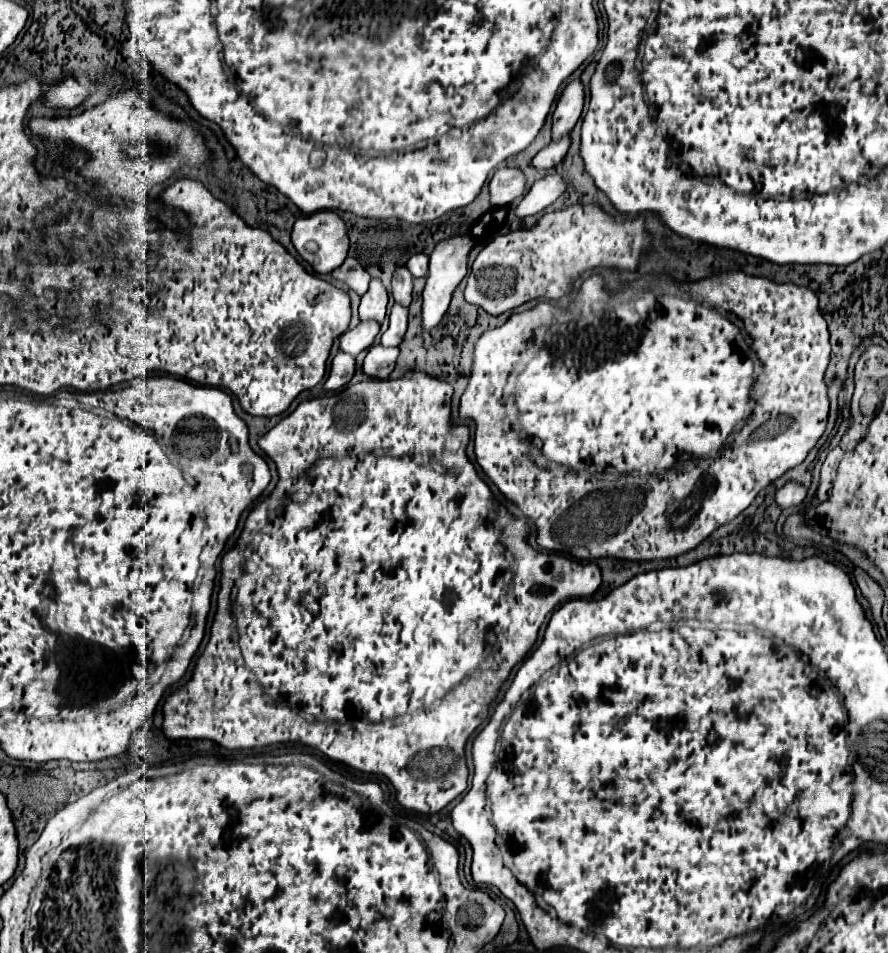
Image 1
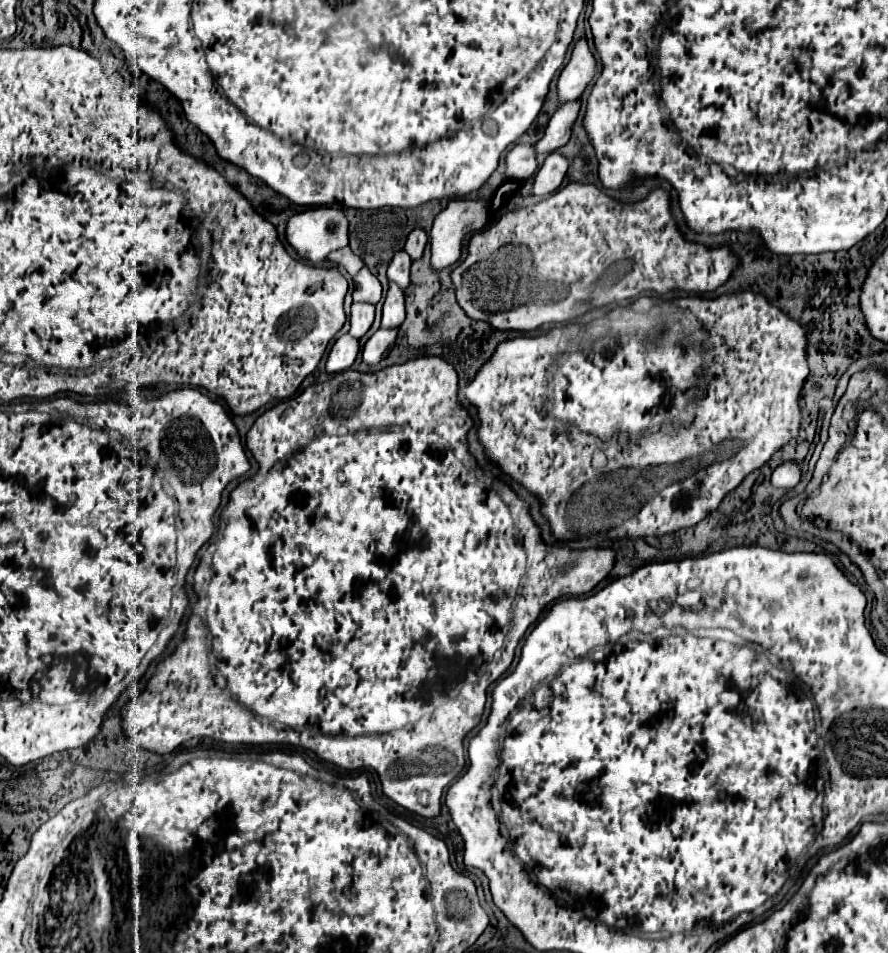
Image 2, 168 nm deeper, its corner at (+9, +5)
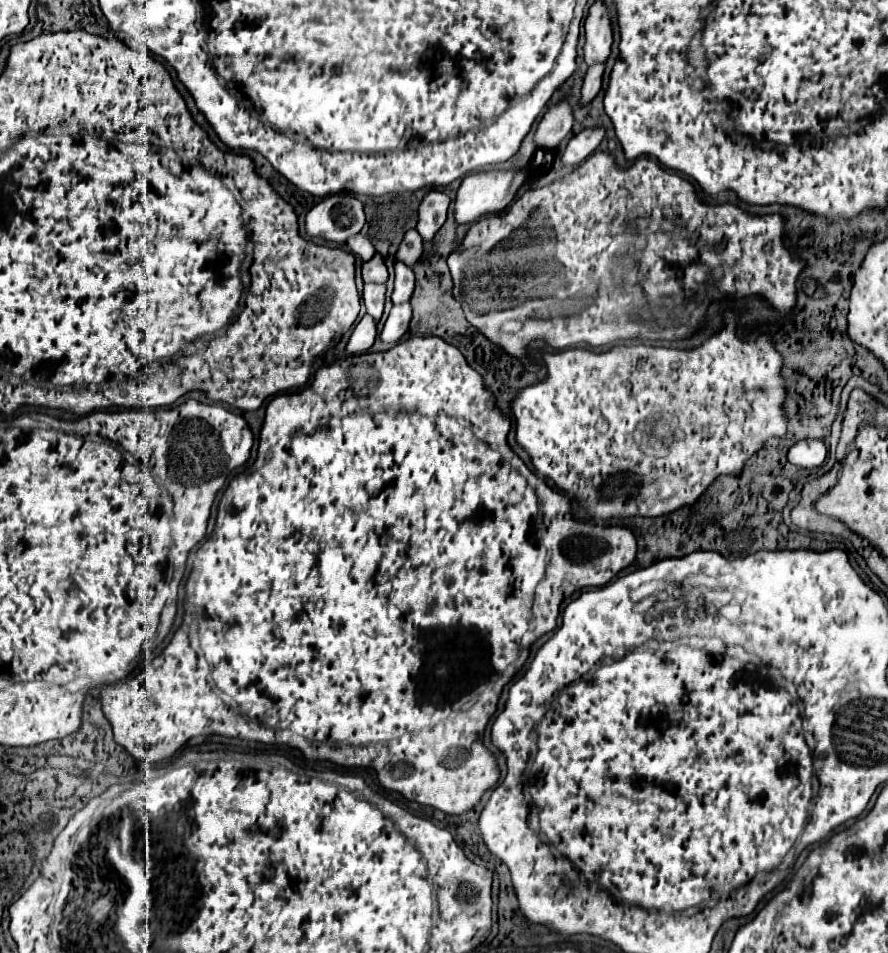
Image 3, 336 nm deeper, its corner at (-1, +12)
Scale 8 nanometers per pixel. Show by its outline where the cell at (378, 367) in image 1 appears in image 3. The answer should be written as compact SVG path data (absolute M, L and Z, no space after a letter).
M409 304L393 306L391 314L385 322L385 328L381 332L381 340L389 346L397 344L401 340L401 336L409 330L409 322L411 322L411 306Z

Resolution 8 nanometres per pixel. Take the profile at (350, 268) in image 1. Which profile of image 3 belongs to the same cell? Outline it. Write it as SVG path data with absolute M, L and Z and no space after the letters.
M361 234L351 236L351 238L347 240L347 248L349 248L355 256L359 256L363 262L365 262L365 260L371 260L373 254L375 254L373 244L371 244L365 236L361 236Z

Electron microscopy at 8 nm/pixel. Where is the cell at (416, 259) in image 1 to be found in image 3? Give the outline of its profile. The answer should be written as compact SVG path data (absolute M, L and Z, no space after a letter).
M429 192L423 198L417 222L417 232L421 234L423 242L431 242L435 232L443 226L447 218L447 208L449 208L449 196L443 192Z

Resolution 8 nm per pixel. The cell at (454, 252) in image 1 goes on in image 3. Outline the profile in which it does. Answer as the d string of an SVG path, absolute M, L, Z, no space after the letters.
M489 170L489 172L477 172L477 174L465 176L457 190L455 222L469 224L471 220L479 220L481 216L487 216L487 214L499 214L515 198L517 190L525 182L525 176L527 176L525 170Z

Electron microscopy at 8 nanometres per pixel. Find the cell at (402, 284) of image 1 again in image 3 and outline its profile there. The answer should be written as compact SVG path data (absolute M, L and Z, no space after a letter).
M409 230L395 254L395 258L407 266L413 266L423 256L423 240L415 230Z

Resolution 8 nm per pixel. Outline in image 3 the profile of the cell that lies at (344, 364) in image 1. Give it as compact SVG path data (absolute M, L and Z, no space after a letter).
M365 314L365 316L359 320L359 324L355 326L355 330L353 330L353 334L351 334L349 342L347 342L345 352L351 354L351 356L353 356L353 354L363 354L363 352L367 352L367 350L373 346L375 336L377 336L375 322L373 322L371 316Z

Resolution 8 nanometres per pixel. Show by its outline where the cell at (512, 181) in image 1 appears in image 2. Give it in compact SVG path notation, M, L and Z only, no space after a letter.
M517 143L507 153L507 179L527 179L537 171L537 151L535 145Z

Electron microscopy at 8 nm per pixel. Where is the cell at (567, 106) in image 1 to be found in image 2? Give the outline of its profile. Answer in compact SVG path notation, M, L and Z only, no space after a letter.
M581 37L579 41L575 41L571 59L559 75L557 95L559 95L561 103L579 99L581 93L585 91L585 87L589 85L589 81L593 79L593 75L595 75L595 57L589 51L587 39Z

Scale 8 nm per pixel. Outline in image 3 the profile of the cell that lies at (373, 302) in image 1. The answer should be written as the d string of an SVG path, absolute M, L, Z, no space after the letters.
M375 254L369 262L365 262L361 272L363 272L365 284L387 284L387 278L389 278L387 266L379 254Z

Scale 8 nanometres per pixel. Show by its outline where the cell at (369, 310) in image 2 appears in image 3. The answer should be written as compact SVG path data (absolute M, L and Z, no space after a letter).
M365 284L363 290L363 302L367 308L367 314L373 316L373 320L379 322L383 314L383 300L385 300L385 286L381 284Z

